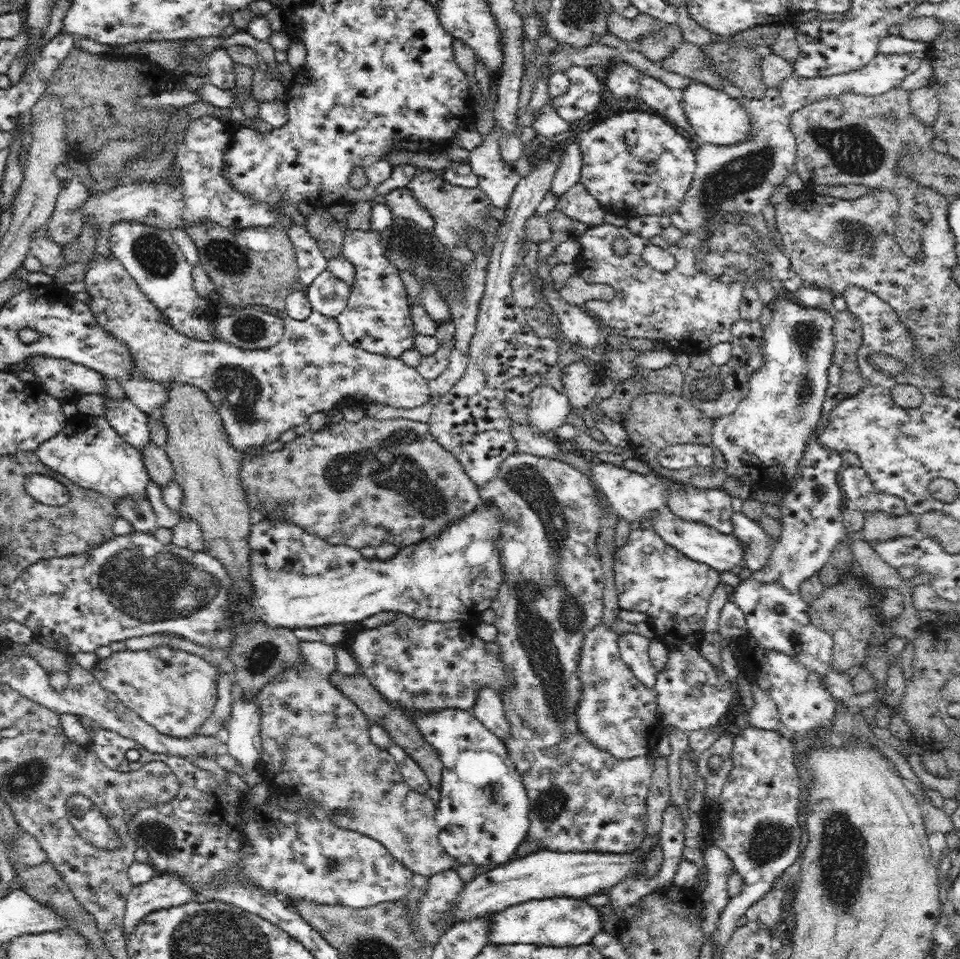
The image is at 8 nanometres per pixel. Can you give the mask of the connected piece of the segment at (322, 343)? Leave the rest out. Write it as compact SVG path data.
M111 254L110 257L92 258L87 267L86 291L90 295L90 311L100 327L124 341L135 361L133 376L146 377L164 385L170 382L193 384L208 393L210 400L222 417L228 433L228 441L235 449L256 450L263 445L276 442L289 428L307 422L314 412L327 412L337 404L366 406L378 403L394 408L416 408L428 402L429 381L418 373L418 369L406 366L400 358L392 358L368 352L348 343L340 331L336 318L312 310L307 319L286 316L284 332L279 343L267 349L243 349L222 339L201 341L188 338L162 320L159 309L140 291L137 282L129 276L124 266Z

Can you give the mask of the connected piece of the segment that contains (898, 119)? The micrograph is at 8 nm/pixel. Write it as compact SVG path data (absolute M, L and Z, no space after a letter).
M900 87L875 96L844 92L841 96L828 96L824 100L814 100L810 104L803 104L800 109L792 112L790 131L794 135L797 152L795 170L806 184L847 185L862 184L870 189L888 189L895 192L898 199L897 222L895 226L895 242L901 252L912 261L924 258L922 251L922 236L931 217L926 199L926 187L918 180L898 173L898 156L907 148L909 152L926 152L932 150L935 139L933 127L922 123L919 117L912 113L909 91Z

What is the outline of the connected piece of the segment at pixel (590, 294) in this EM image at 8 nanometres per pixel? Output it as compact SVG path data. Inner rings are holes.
M578 271L568 281L566 286L560 290L560 297L566 303L576 305L581 310L584 310L585 303L588 300L610 302L616 296L614 289L610 285L590 284L579 275Z

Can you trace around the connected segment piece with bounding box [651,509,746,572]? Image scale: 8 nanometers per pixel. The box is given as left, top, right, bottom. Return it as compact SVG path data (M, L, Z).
M663 509L659 514L652 517L652 530L662 539L666 544L670 544L684 553L689 559L696 560L708 564L709 567L715 568L720 572L730 571L736 566L744 567L744 551L742 551L742 543L738 543L736 535L726 534L720 530L708 526L700 521L686 521L676 517L671 511Z

